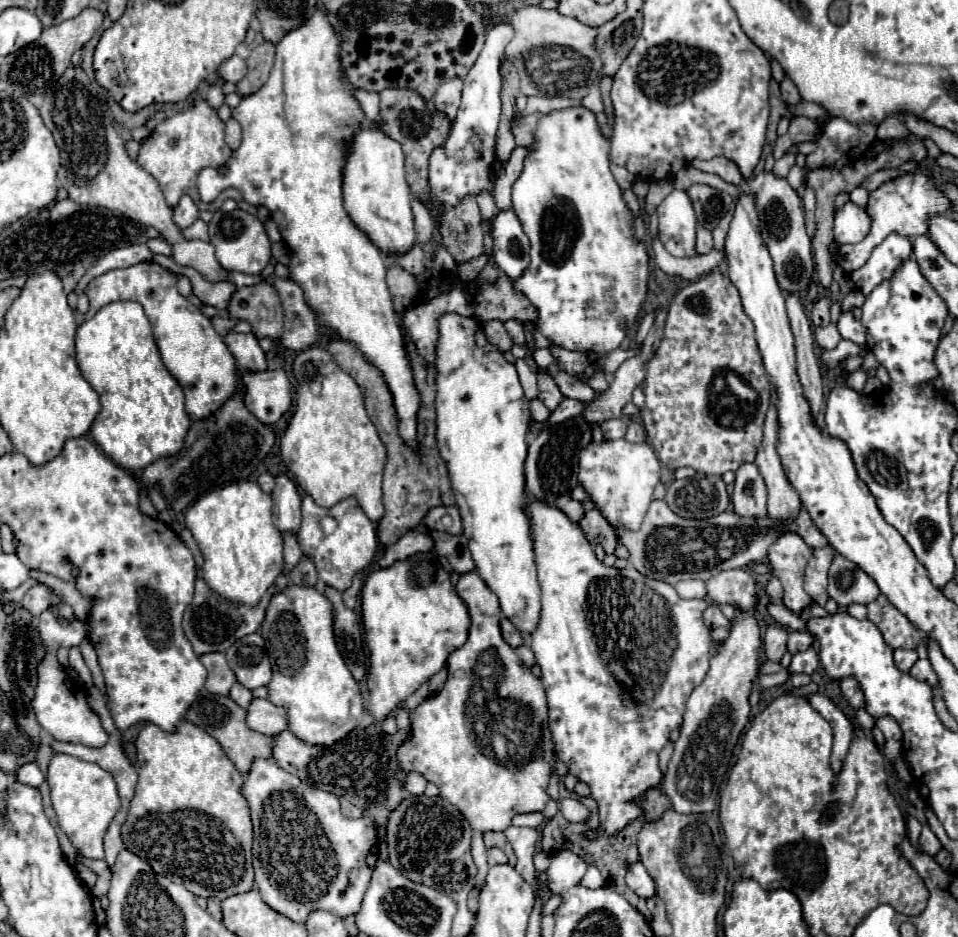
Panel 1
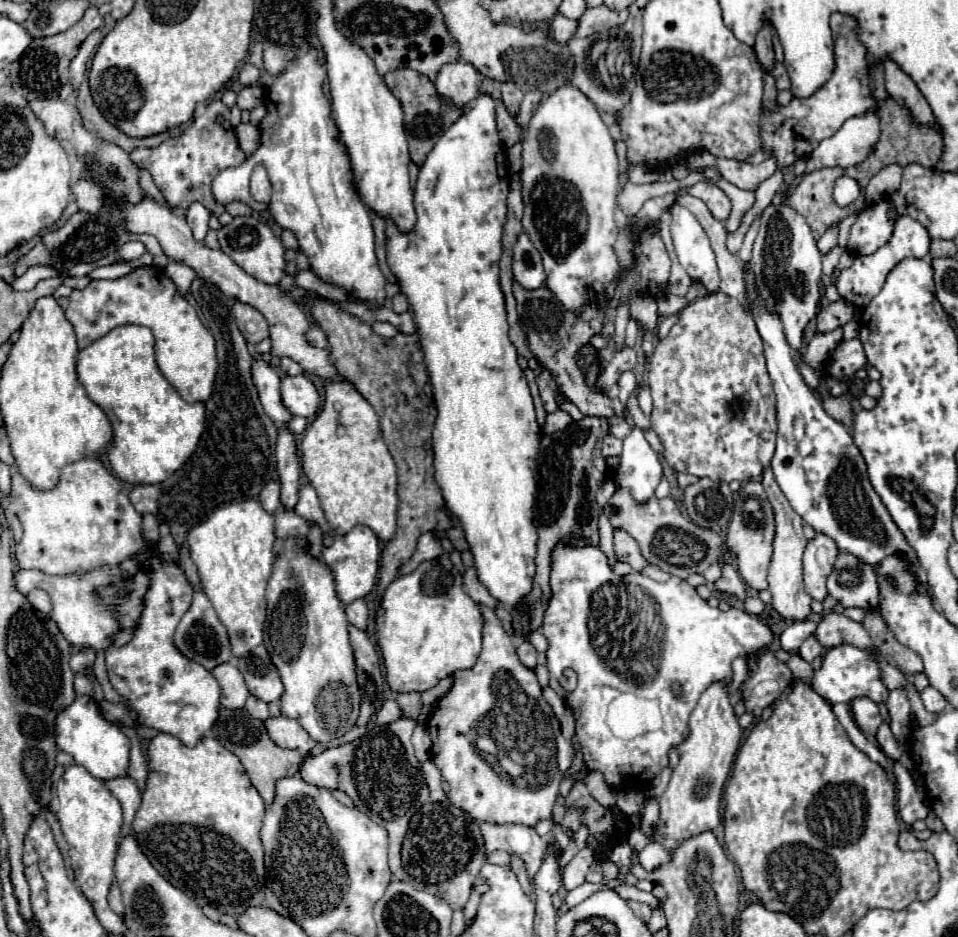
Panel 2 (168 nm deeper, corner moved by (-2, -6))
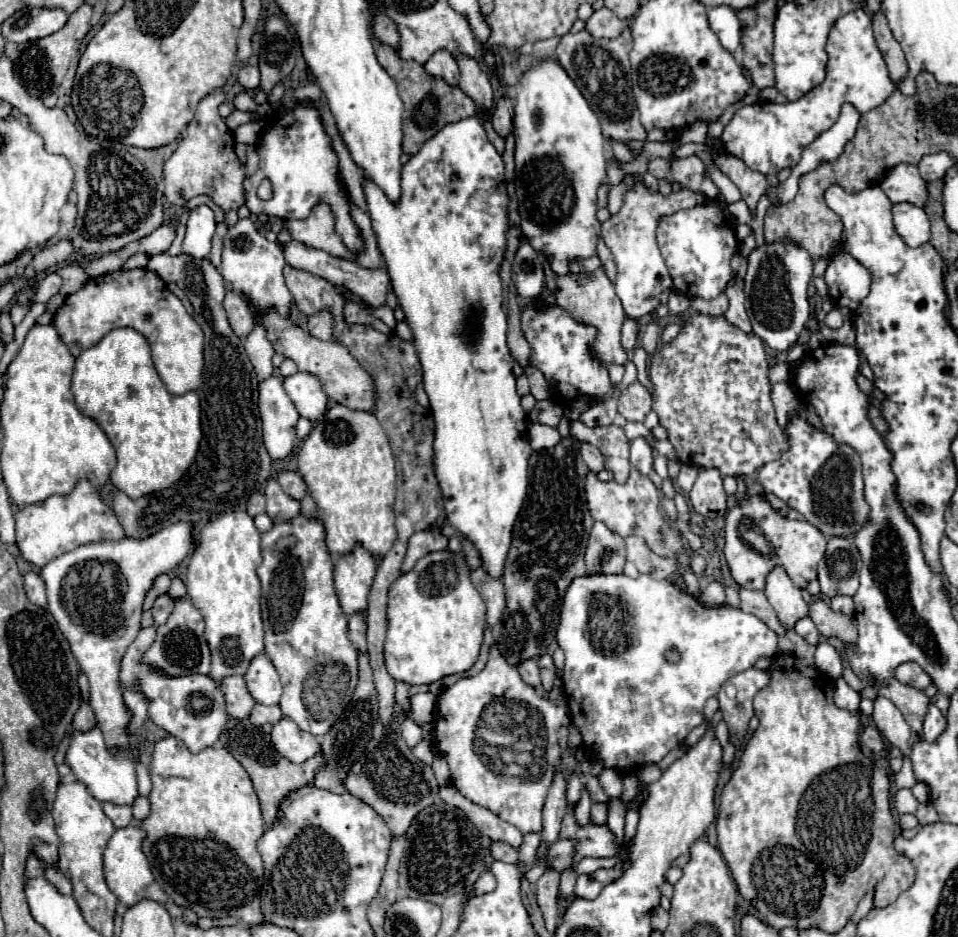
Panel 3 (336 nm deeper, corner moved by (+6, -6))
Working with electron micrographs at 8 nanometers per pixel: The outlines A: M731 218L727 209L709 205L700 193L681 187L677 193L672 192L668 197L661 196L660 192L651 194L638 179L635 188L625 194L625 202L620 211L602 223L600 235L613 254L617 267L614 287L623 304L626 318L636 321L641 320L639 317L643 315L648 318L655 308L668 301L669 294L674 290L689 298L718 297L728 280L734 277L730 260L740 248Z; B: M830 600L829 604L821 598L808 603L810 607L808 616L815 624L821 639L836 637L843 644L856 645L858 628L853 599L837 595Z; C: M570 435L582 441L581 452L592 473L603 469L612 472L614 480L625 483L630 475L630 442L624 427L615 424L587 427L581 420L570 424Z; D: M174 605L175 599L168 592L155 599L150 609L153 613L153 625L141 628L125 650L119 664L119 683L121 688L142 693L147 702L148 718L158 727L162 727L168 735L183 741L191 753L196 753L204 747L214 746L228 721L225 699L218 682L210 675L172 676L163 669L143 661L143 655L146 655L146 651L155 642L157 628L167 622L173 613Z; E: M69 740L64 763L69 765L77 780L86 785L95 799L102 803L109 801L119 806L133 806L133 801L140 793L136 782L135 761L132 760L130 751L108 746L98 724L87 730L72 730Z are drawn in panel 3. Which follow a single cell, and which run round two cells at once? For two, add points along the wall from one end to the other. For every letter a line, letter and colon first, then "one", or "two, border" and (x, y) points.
A: two, border (705, 202), (668, 213), (658, 223), (656, 242), (674, 289)
B: two, border (828, 604), (832, 610), (853, 615)
C: two, border (582, 443), (589, 442), (600, 452), (604, 459), (604, 468)
D: one
E: one

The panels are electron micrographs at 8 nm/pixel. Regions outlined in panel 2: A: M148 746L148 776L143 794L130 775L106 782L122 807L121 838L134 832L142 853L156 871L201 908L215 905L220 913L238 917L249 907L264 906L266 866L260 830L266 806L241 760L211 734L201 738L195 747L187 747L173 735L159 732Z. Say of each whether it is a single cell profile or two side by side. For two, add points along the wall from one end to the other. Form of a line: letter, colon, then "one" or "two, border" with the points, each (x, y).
A: two, border (142, 794), (140, 804), (131, 823), (132, 831)

